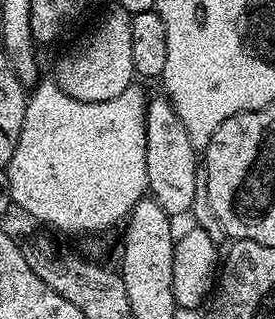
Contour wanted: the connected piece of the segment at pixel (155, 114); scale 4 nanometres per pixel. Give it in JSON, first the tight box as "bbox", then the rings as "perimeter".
{"bbox":[145,94,201,217],"perimeter":[[[166,94],[148,98],[145,113],[145,172],[148,173],[148,187],[150,198],[165,209],[165,213],[172,217],[185,216],[190,212],[196,192],[197,177],[201,174],[201,167],[195,164],[197,148],[189,141],[189,133],[185,125],[181,125],[181,117],[173,109],[171,100]]]}

